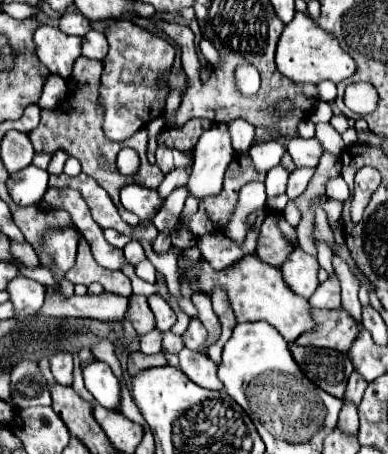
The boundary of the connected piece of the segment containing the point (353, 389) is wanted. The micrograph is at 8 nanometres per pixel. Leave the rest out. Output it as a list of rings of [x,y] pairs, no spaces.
[[[353,371],[351,377],[349,377],[349,383],[347,383],[347,389],[345,389],[343,399],[351,401],[353,405],[359,405],[359,403],[361,403],[361,397],[363,397],[363,393],[365,393],[365,389],[367,389],[367,381],[363,381],[363,379]]]

